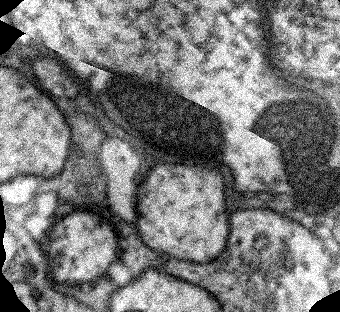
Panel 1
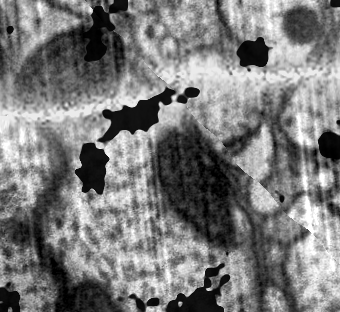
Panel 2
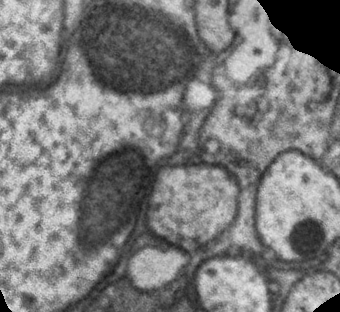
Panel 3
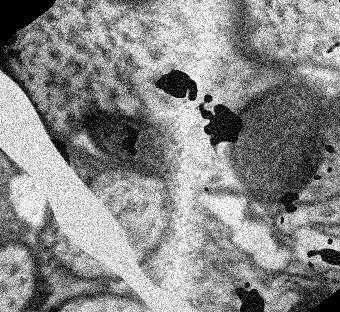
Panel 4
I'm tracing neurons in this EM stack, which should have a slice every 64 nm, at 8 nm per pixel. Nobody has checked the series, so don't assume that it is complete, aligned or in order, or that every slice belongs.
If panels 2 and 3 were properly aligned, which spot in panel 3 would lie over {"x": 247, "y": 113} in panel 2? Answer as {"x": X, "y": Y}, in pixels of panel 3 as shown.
{"x": 189, "y": 235}

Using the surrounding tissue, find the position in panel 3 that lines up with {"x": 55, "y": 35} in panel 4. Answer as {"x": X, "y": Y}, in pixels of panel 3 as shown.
{"x": 13, "y": 267}

